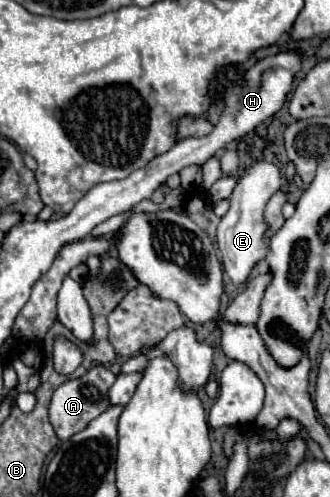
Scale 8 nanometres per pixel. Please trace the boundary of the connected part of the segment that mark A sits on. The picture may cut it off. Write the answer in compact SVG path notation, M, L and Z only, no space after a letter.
M99 364L87 370L81 378L67 380L55 390L51 398L51 406L49 406L49 422L55 428L55 434L59 440L69 440L73 434L85 430L91 420L95 420L99 414L103 414L111 406L109 388L113 386L113 382L115 382L115 374L103 364Z

